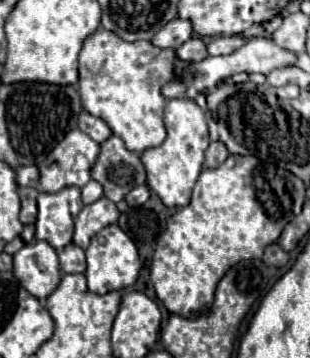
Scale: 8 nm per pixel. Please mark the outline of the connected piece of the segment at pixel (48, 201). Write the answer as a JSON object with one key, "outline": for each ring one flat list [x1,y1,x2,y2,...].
{"outline":[[66,187,58,193,40,193,36,239,48,241,60,253,72,241,74,222,82,208,78,187]]}

